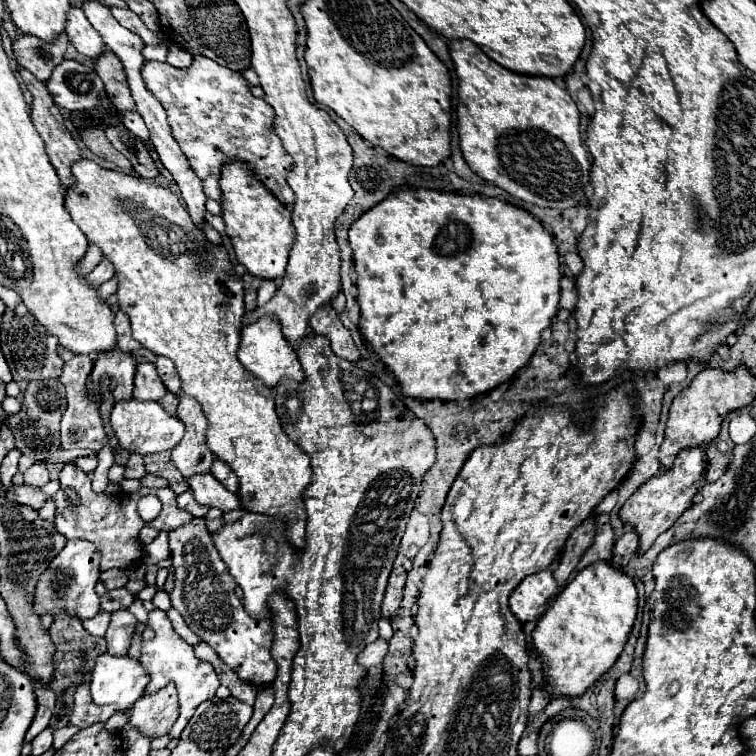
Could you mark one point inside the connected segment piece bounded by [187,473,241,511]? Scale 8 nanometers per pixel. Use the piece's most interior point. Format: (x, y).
(208, 491)

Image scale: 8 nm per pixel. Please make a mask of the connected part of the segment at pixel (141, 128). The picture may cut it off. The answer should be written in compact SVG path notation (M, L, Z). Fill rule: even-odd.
M125 111L125 113L119 113L123 125L133 131L139 139L143 141L149 141L149 131L147 131L147 125L143 123L143 119L137 115L137 111Z

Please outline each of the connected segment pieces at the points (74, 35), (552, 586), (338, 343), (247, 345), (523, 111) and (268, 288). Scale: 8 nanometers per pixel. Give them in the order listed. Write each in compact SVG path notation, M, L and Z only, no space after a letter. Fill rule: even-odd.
M71 7L69 9L67 23L65 23L65 33L81 55L97 59L105 51L105 45L101 41L101 35L93 29L93 25L87 21L85 13L79 11L79 9L81 7Z
M543 569L539 573L533 573L525 577L517 589L511 593L509 607L513 615L527 623L527 621L537 621L551 599L555 599L565 585L559 585L553 577L553 569Z
M327 303L319 311L315 311L315 315L309 319L309 325L313 327L315 333L325 335L331 341L331 349L337 357L347 359L351 363L355 363L359 359L359 351L353 345L351 333L341 323L341 319L339 319L337 311L331 307L331 303Z
M261 317L249 325L243 325L237 357L239 357L241 365L249 373L253 373L257 379L261 379L267 387L275 387L277 381L285 379L285 377L295 379L295 381L303 381L303 369L297 359L297 353L291 347L291 343L287 343L283 339L283 333L279 331L279 323L275 323L275 319Z
M451 41L449 51L459 77L459 105L457 129L461 139L461 153L473 173L481 179L501 187L515 199L551 207L569 209L581 203L589 185L589 153L583 147L579 131L579 109L569 93L553 83L549 77L527 77L511 73L509 69L491 61L471 41Z
M263 281L261 287L259 287L259 297L257 297L257 303L259 305L265 305L277 291L279 287L279 281Z

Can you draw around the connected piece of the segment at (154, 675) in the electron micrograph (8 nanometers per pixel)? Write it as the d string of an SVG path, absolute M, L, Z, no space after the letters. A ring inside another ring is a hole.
M153 611L149 613L149 623L147 623L153 631L155 631L155 637L151 641L143 641L141 645L141 663L147 667L149 675L151 675L151 681L145 689L145 693L153 693L153 691L159 691L161 687L169 685L169 683L175 683L177 687L177 693L179 693L179 705L181 705L181 715L177 719L177 723L171 727L171 739L179 739L183 729L187 727L191 715L195 713L195 709L215 697L215 691L217 687L221 685L215 669L211 663L205 663L201 659L195 657L193 653L193 647L189 643L185 643L171 627L171 621L169 617L165 615L165 611Z

